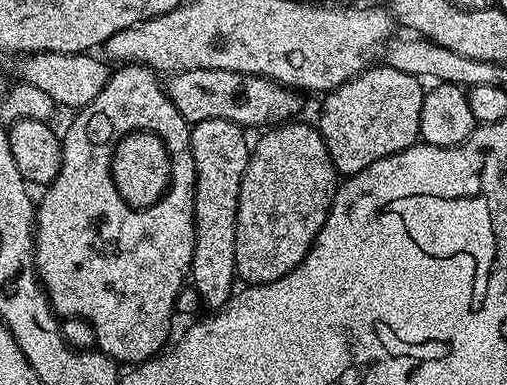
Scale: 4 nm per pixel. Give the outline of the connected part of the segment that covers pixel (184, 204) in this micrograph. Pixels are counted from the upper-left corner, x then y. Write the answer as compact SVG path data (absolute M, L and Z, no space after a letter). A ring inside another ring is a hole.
M126 64L124 66L118 67L118 72L116 69L115 74L110 75L107 86L103 86L103 90L99 94L99 98L95 98L88 106L85 108L76 109L73 121L69 124L69 129L63 132L61 136L61 165L59 166L59 174L55 177L48 186L44 189L45 197L39 200L39 203L35 208L35 227L33 229L33 266L37 274L38 280L41 282L41 287L44 288L46 296L49 297L49 305L53 307L54 312L57 313L58 317L68 318L74 316L75 318L83 318L87 322L91 322L91 330L95 330L95 338L97 339L96 347L103 354L107 354L112 360L116 360L118 365L121 366L136 366L144 362L144 360L152 360L154 356L158 355L170 343L169 340L169 327L173 324L173 316L175 317L175 309L177 307L177 299L181 293L182 288L186 287L187 281L190 279L191 273L193 271L193 255L195 254L195 194L197 193L197 175L195 174L195 158L191 154L191 146L189 145L189 129L191 127L188 120L183 118L181 111L171 102L171 98L165 93L163 87L163 80L158 73L154 72L152 68L146 68L143 64ZM109 116L117 116L117 124L122 129L122 133L132 132L134 129L139 131L154 132L162 141L166 144L166 148L170 154L170 180L169 187L164 192L161 200L155 202L149 208L133 208L119 194L119 190L116 189L115 182L110 176L110 157L111 157L111 141L109 142Z

